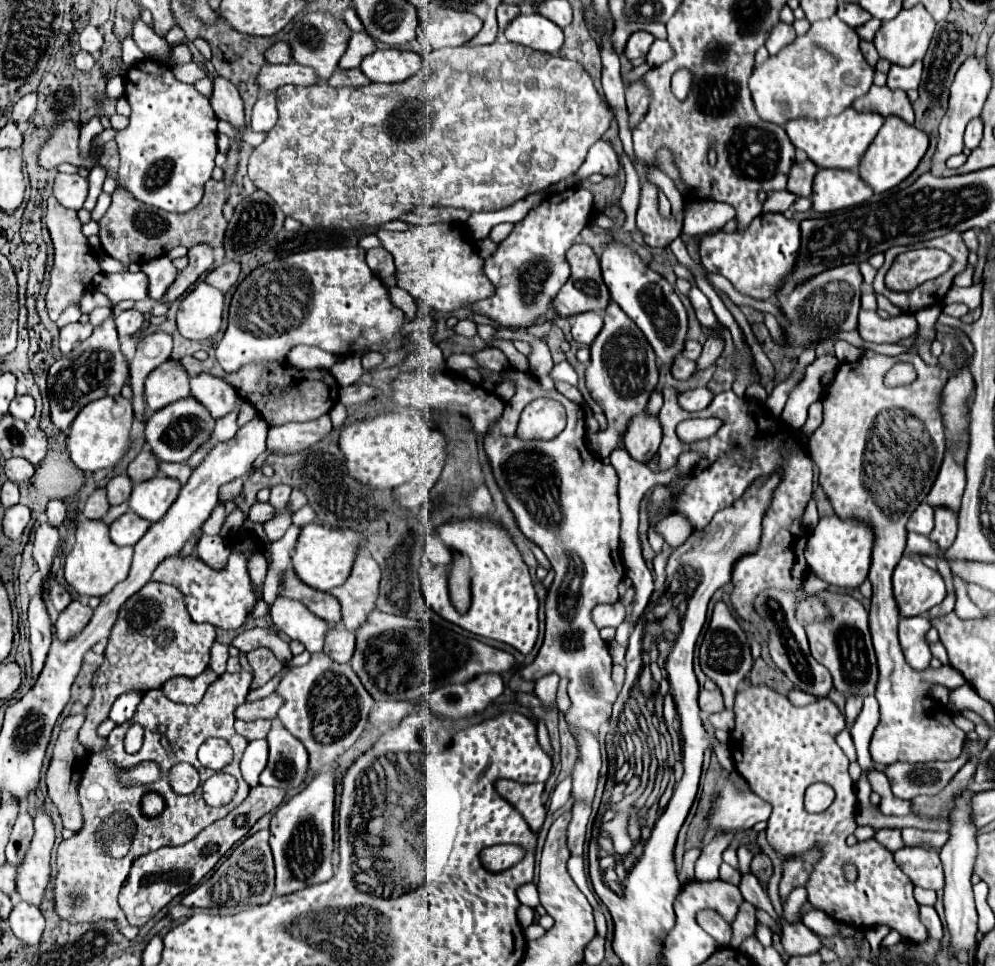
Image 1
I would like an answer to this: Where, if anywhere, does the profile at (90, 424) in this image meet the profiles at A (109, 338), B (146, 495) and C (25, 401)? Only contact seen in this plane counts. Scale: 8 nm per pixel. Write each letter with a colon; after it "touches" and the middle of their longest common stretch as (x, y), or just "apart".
A: touches (87, 404)
B: apart
C: apart

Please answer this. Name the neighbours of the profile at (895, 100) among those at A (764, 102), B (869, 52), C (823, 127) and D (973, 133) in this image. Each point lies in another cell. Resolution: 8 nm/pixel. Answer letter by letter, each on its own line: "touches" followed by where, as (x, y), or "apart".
A: touches (862, 96)
B: apart
C: touches (867, 112)
D: apart

